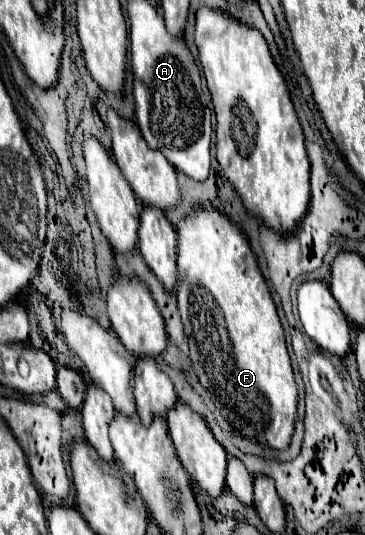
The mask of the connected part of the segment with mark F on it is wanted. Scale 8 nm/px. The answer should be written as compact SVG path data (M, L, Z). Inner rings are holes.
M194 206L192 212L182 218L176 224L178 230L178 288L176 288L176 296L178 296L178 308L180 308L180 316L182 316L182 324L184 324L184 332L190 340L190 358L192 358L192 366L202 382L202 386L210 392L210 396L216 402L216 408L224 414L224 418L236 428L240 430L242 436L246 438L256 438L258 442L272 446L276 450L284 450L290 444L292 432L294 432L294 418L296 418L296 382L294 382L294 372L292 372L292 364L290 364L290 356L288 356L288 348L286 348L286 338L284 338L284 328L280 324L274 300L270 296L270 290L266 286L266 280L260 272L258 260L250 248L250 242L246 238L246 234L240 230L240 226L236 226L226 214L222 214L216 208L204 208L204 206Z

